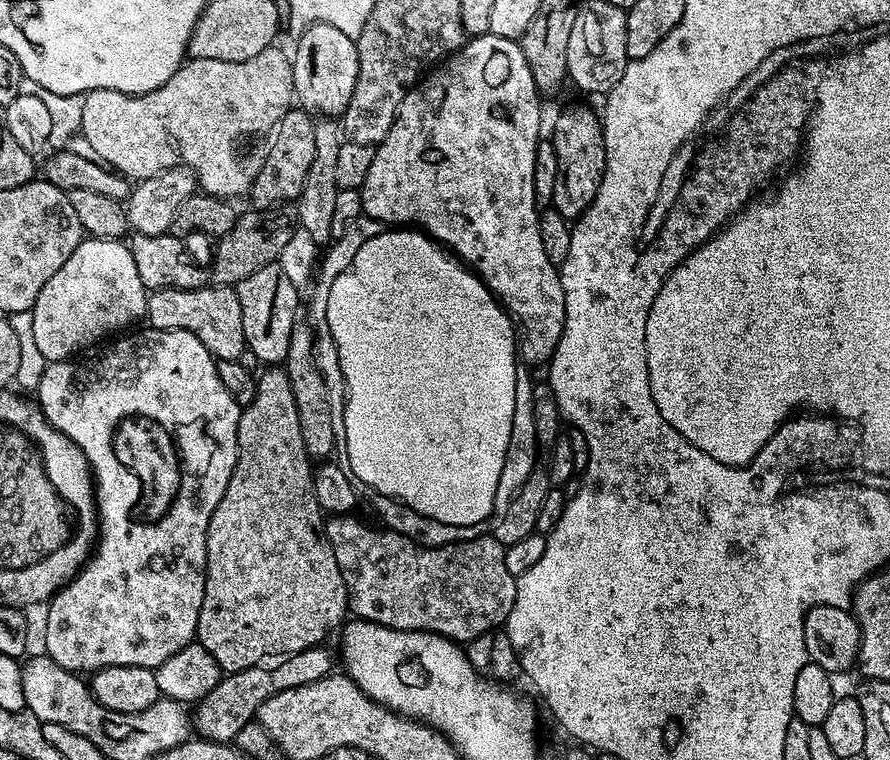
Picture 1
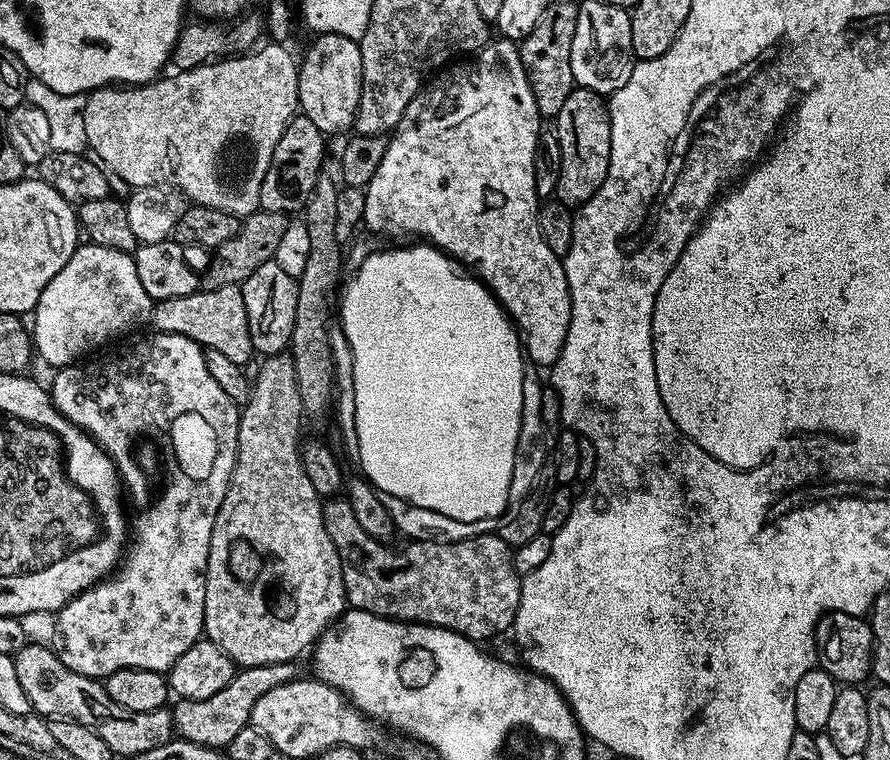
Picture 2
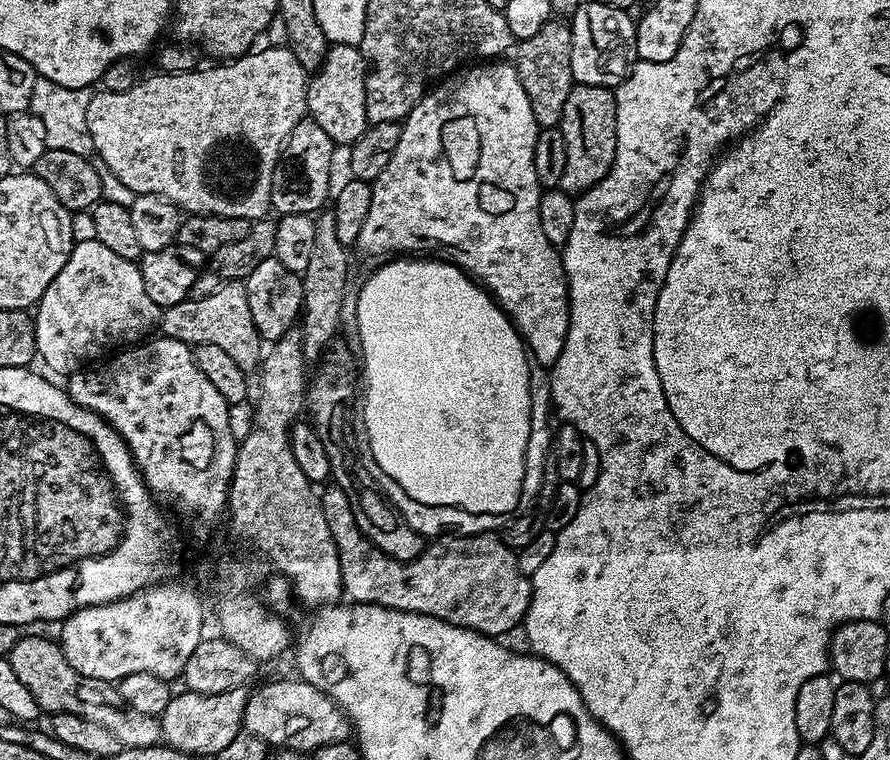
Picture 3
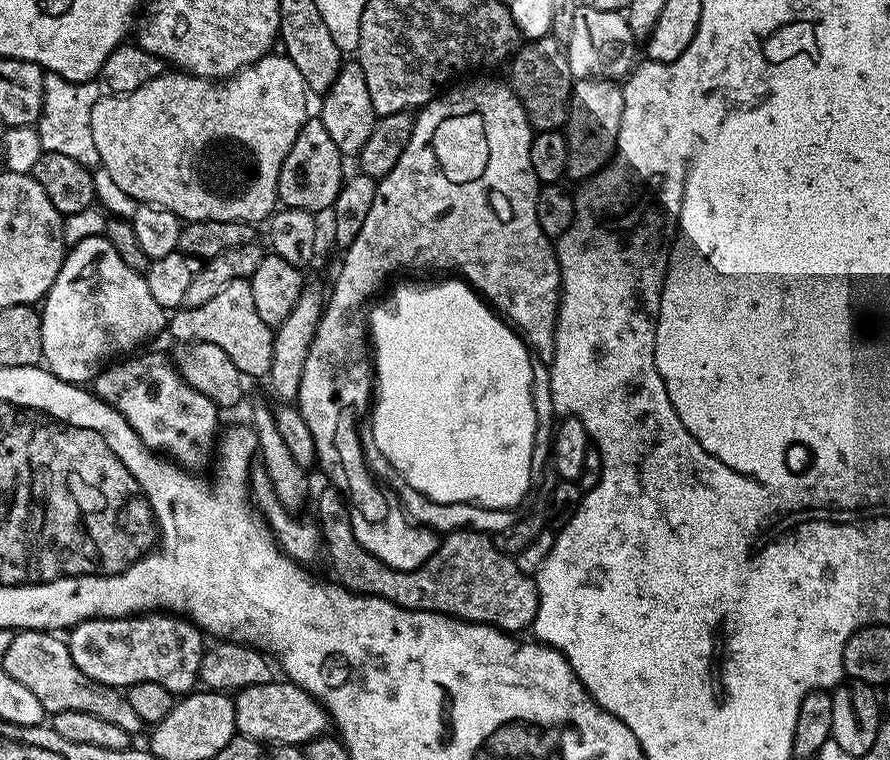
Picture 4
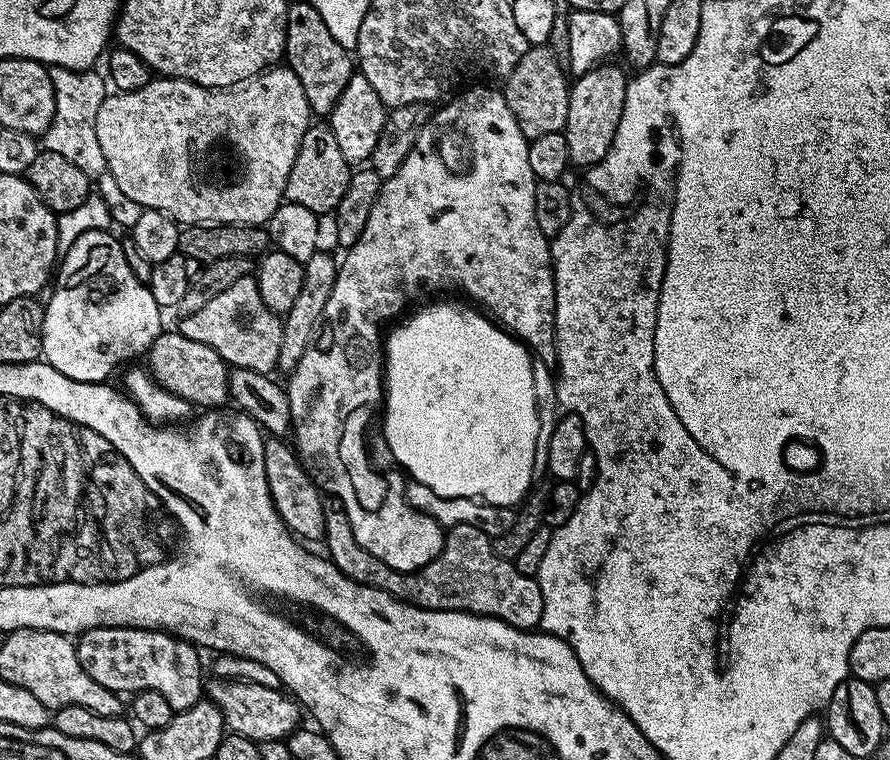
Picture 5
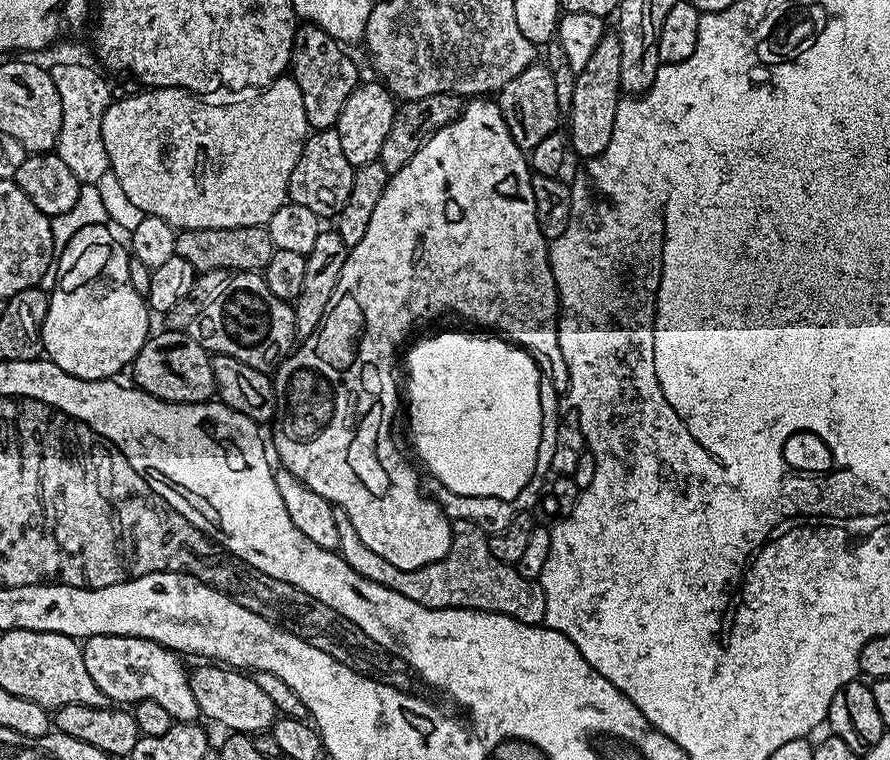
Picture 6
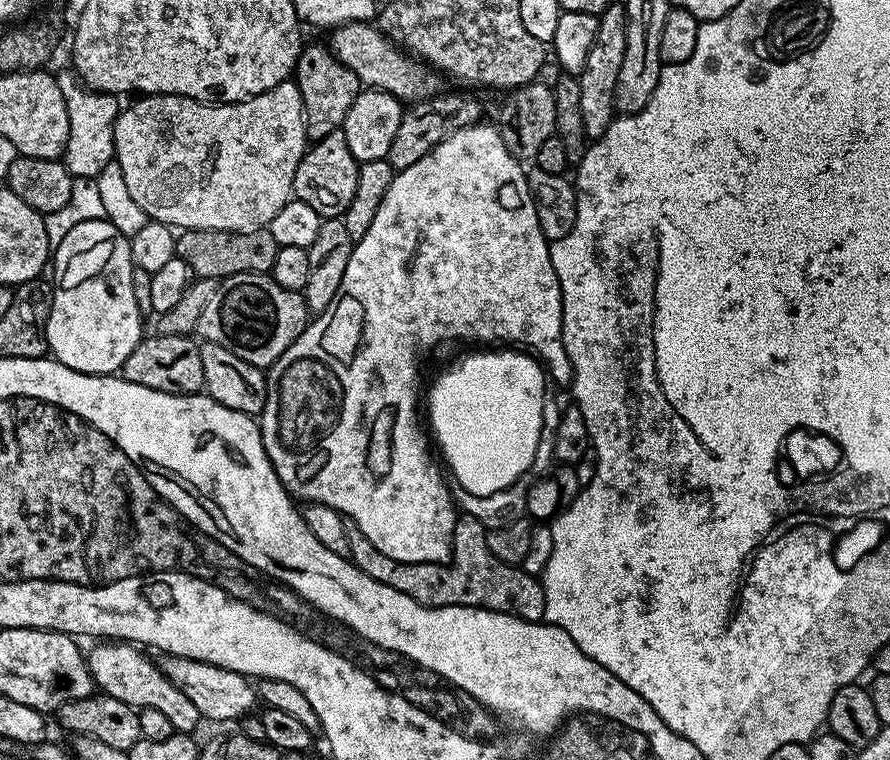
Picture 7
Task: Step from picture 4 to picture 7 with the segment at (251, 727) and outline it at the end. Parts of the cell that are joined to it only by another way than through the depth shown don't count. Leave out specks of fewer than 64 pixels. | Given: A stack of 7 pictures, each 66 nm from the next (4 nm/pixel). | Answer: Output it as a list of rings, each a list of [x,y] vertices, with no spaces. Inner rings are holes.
[[[181,656],[159,657],[160,669],[194,702],[198,714],[205,721],[208,720],[235,720],[240,722],[253,711],[258,704],[258,692],[253,681],[249,677],[238,674],[234,670],[226,670],[222,666],[210,666],[210,662],[198,662],[194,658],[182,658]]]

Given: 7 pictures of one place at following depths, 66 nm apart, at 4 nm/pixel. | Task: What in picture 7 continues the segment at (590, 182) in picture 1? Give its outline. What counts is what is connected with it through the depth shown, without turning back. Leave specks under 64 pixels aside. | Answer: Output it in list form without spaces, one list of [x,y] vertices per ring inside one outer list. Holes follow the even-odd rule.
[[[613,2],[598,17],[598,30],[594,46],[586,58],[586,66],[579,74],[581,86],[582,123],[589,141],[595,142],[606,134],[614,119],[618,70],[622,70],[622,57],[626,54],[626,14],[623,3]]]

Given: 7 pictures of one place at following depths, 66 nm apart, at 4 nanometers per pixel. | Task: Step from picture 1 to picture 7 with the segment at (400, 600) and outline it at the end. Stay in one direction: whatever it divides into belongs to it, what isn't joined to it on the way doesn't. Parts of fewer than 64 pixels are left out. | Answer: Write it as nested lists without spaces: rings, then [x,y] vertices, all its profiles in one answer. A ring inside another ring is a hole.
[[[464,514],[457,519],[452,539],[452,558],[442,564],[398,562],[382,554],[382,550],[378,550],[378,546],[374,546],[374,542],[370,542],[362,530],[358,530],[354,521],[345,519],[345,528],[350,540],[352,563],[370,574],[374,582],[382,582],[382,586],[394,586],[394,590],[402,590],[406,598],[414,598],[414,602],[422,606],[485,608],[523,620],[540,622],[544,619],[546,594],[543,583],[537,577],[526,574],[523,567],[494,558],[494,554],[490,554],[490,546],[486,546],[488,528],[478,518]]]

